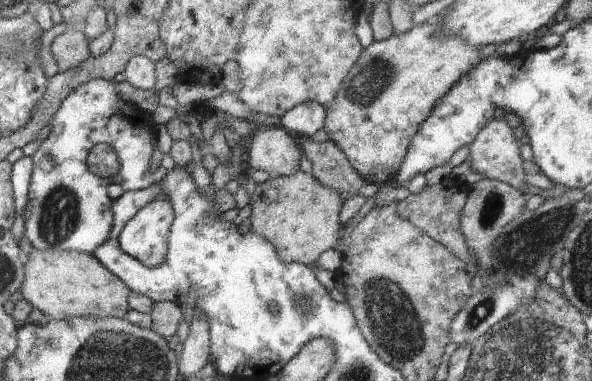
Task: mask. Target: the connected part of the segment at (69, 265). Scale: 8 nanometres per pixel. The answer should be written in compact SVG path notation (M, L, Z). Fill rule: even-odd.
M34 247L34 250L26 257L26 264L27 279L21 291L34 307L46 315L47 320L69 320L76 316L124 320L133 309L129 298L132 293L131 286L108 269L108 266L105 266L96 254L78 250L39 250Z

